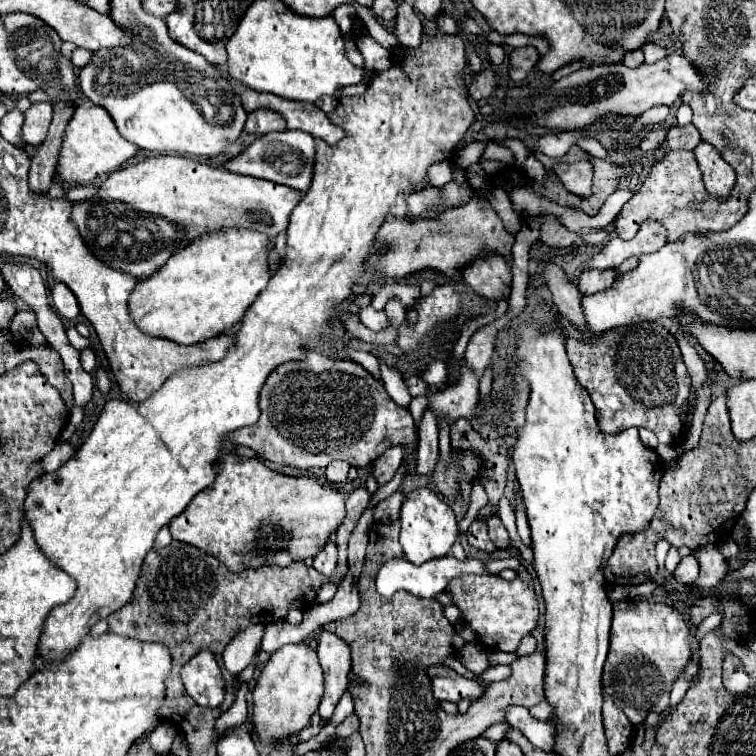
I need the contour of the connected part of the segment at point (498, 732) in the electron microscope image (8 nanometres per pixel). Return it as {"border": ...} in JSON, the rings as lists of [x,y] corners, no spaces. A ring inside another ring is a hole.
{"border":[[[500,721],[500,723],[496,723],[496,725],[492,725],[484,735],[488,735],[488,739],[492,739],[492,741],[502,741],[506,735],[506,731],[508,731],[508,727],[510,727],[510,723],[506,723],[506,721]]]}

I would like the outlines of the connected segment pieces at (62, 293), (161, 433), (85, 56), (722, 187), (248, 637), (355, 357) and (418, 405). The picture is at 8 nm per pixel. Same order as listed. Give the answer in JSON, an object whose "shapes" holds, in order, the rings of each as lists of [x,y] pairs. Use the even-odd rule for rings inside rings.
{"shapes":[[[[56,283],[52,289],[52,301],[56,311],[66,317],[66,319],[78,319],[80,315],[80,307],[78,301],[74,297],[74,293],[64,285],[64,283]]],[[[436,33],[436,35],[422,35],[420,45],[418,47],[404,47],[400,45],[398,49],[392,51],[392,65],[388,71],[384,73],[372,73],[368,79],[368,87],[364,91],[364,95],[356,95],[356,97],[348,97],[342,95],[338,99],[338,107],[328,113],[328,119],[342,127],[346,137],[334,145],[324,143],[322,139],[316,139],[316,159],[314,159],[314,175],[312,175],[312,183],[308,187],[308,191],[304,193],[302,201],[296,205],[296,209],[290,215],[290,225],[288,225],[288,247],[286,247],[286,263],[280,265],[280,269],[272,275],[268,287],[258,295],[258,299],[250,305],[250,309],[246,311],[244,319],[242,319],[242,329],[234,335],[236,337],[236,345],[226,353],[226,357],[218,363],[206,365],[206,367],[196,367],[196,369],[184,369],[180,373],[174,373],[156,393],[152,393],[152,397],[148,397],[142,403],[130,403],[130,401],[118,401],[112,399],[104,405],[102,415],[98,417],[92,433],[88,435],[88,439],[82,443],[82,447],[78,449],[76,457],[70,459],[68,463],[64,463],[58,471],[54,473],[46,473],[44,477],[36,479],[26,495],[26,503],[24,503],[24,511],[26,511],[26,519],[32,527],[34,533],[34,541],[40,547],[40,551],[50,559],[50,563],[58,569],[62,569],[64,573],[68,573],[74,581],[76,581],[76,593],[72,599],[68,599],[62,605],[56,605],[54,609],[50,609],[46,621],[44,621],[44,631],[40,635],[38,641],[38,655],[44,661],[56,661],[56,659],[64,659],[66,655],[70,655],[84,639],[84,635],[88,635],[90,627],[96,625],[100,619],[106,619],[108,615],[112,615],[114,611],[118,611],[122,605],[126,605],[130,601],[130,595],[134,591],[136,579],[140,575],[140,567],[142,561],[146,557],[146,553],[152,549],[154,539],[158,535],[158,531],[168,525],[178,513],[182,513],[186,509],[186,505],[194,499],[194,495],[198,495],[202,489],[210,487],[214,483],[216,477],[216,459],[220,453],[220,445],[226,439],[228,431],[236,431],[240,427],[246,425],[254,425],[260,417],[260,407],[258,407],[258,391],[262,389],[262,383],[266,381],[266,375],[270,375],[270,371],[274,367],[278,367],[278,363],[286,363],[286,361],[294,361],[294,359],[302,359],[302,355],[306,355],[306,349],[312,347],[312,343],[318,337],[328,337],[330,333],[330,313],[336,305],[340,305],[342,301],[348,299],[348,295],[354,291],[354,281],[356,279],[364,279],[366,277],[366,263],[372,255],[372,239],[378,231],[378,227],[382,225],[386,215],[408,215],[408,207],[406,207],[406,195],[410,195],[414,189],[414,183],[420,183],[426,177],[428,167],[434,161],[442,161],[446,157],[454,157],[456,149],[462,145],[462,139],[466,135],[466,131],[470,129],[472,121],[474,121],[474,113],[468,105],[468,93],[466,93],[466,85],[464,85],[464,69],[466,69],[466,55],[464,55],[464,41],[460,35],[444,35],[444,33]]],[[[76,47],[76,49],[72,51],[72,65],[74,65],[74,67],[84,67],[84,65],[90,61],[90,57],[92,57],[90,51]]],[[[700,143],[694,153],[706,183],[706,191],[714,197],[730,195],[730,189],[734,187],[734,169],[708,143]]],[[[252,625],[240,631],[224,649],[224,665],[232,673],[244,671],[244,667],[252,661],[256,647],[264,635],[264,625]]],[[[346,349],[346,357],[352,361],[358,361],[360,365],[364,365],[376,379],[380,379],[380,369],[378,369],[378,359],[372,353],[366,351],[358,351],[358,349]]],[[[420,395],[420,397],[414,397],[412,401],[410,401],[410,413],[412,413],[412,417],[416,419],[416,423],[418,423],[418,417],[422,417],[422,411],[426,409],[426,403],[428,401],[428,397],[424,397],[424,395]]]]}

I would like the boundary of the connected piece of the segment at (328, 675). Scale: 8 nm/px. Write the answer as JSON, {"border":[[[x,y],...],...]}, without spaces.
{"border":[[[323,631],[318,638],[317,655],[324,671],[324,695],[318,713],[328,719],[332,717],[334,707],[348,685],[352,657],[348,643],[328,631]]]}

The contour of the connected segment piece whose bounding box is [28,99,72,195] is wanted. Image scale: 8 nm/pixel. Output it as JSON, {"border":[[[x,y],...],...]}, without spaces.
{"border":[[[66,99],[56,101],[48,137],[38,147],[36,155],[32,157],[32,165],[30,165],[28,183],[30,183],[30,191],[36,195],[48,193],[48,189],[50,189],[52,175],[54,175],[56,161],[58,161],[58,151],[62,147],[62,135],[64,135],[64,129],[66,129],[66,123],[70,121],[70,117],[72,117],[72,105]]]}

